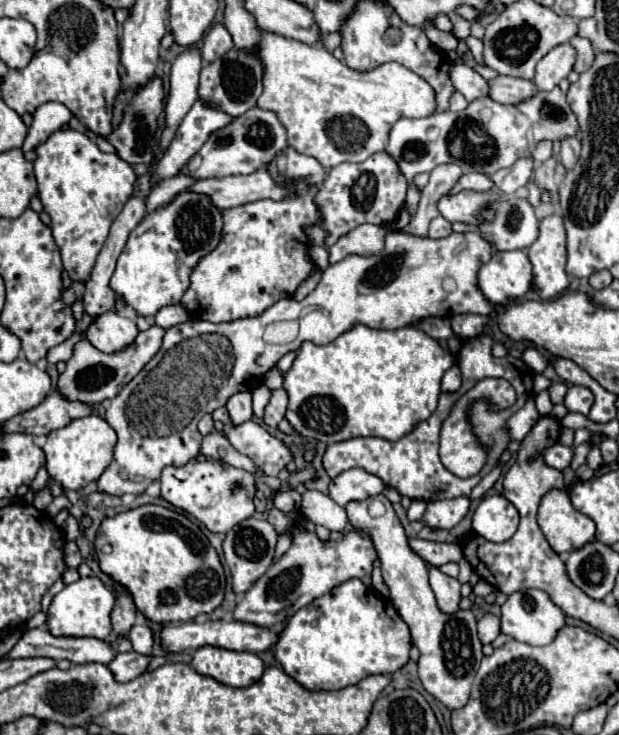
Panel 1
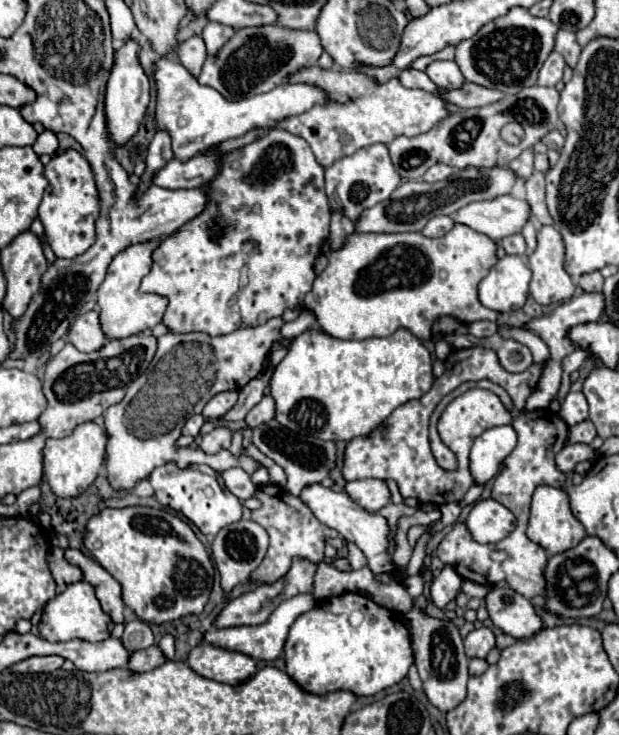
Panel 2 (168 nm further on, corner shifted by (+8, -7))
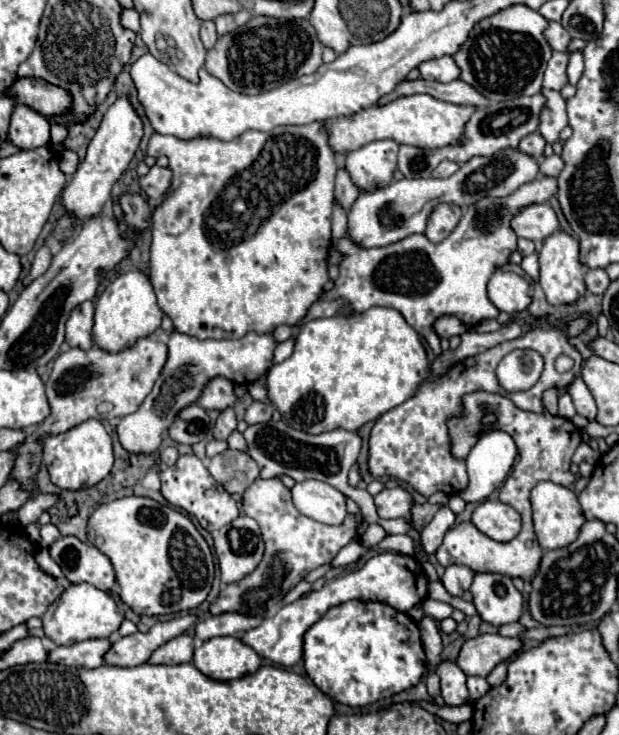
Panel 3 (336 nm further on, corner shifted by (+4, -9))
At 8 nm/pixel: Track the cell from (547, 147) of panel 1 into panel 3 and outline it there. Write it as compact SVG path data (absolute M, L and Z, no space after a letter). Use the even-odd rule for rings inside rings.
M552 155L552 157L544 157L540 161L540 173L548 175L548 177L556 177L564 167L564 161L558 157L558 155Z

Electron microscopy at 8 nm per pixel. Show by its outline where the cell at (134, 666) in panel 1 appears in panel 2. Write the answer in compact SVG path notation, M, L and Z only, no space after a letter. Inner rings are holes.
M152 645L148 649L140 649L140 651L134 651L130 655L130 661L128 661L128 669L136 671L136 673L146 673L146 671L152 671L160 665L164 665L168 659L164 657L162 649L158 645Z

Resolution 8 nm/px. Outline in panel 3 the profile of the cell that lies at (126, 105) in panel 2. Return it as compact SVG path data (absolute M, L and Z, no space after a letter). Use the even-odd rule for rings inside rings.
M122 95L114 101L114 105L104 113L104 119L100 123L100 129L96 131L94 139L88 145L86 159L78 165L74 177L70 179L68 187L62 193L62 207L66 211L76 213L80 221L90 219L92 215L98 215L106 201L112 199L112 187L132 161L140 141L144 135L142 119L138 117L136 109L132 107L128 95Z

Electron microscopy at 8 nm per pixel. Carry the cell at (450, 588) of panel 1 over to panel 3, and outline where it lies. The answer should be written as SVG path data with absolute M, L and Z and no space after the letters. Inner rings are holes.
M452 565L452 567L446 569L446 573L444 573L444 577L442 577L442 585L444 585L444 589L446 589L450 595L462 597L462 593L470 589L472 579L474 579L474 573L472 573L468 567Z

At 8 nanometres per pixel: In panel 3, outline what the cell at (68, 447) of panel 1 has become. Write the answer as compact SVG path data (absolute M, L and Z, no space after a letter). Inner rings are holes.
M88 419L74 427L72 431L48 437L44 441L44 465L50 473L52 483L60 489L78 491L84 487L92 487L110 473L112 463L114 463L112 439L98 419Z

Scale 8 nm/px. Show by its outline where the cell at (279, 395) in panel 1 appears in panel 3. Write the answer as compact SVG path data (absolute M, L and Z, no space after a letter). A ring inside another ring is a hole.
M254 401L248 411L246 411L246 423L248 425L256 425L256 423L268 423L272 419L272 411L274 407L272 405L266 405L262 401Z

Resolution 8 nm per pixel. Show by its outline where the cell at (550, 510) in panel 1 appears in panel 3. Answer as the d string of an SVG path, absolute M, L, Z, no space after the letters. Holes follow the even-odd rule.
M542 481L532 489L530 501L532 501L532 511L534 511L536 539L544 551L566 547L578 539L580 529L586 523L586 519L582 515L582 509L580 509L580 503L574 491L570 491L568 487L550 483L550 481Z

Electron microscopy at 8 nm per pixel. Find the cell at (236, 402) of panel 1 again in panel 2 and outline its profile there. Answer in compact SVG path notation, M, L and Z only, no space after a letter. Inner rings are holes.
M224 391L224 393L218 393L216 397L212 397L212 401L208 401L208 405L204 407L202 415L206 419L218 419L218 417L224 417L236 403L238 399L238 393L236 391Z

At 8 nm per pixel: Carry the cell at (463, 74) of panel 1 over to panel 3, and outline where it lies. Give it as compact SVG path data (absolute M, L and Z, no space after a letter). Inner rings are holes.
M452 57L432 59L432 63L422 63L418 69L420 69L422 79L426 79L426 81L450 83L460 77L460 67L456 65L456 61Z

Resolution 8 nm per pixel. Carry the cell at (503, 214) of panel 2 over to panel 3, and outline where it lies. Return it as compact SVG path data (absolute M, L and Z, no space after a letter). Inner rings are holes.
M532 203L532 205L522 207L510 219L510 227L514 229L518 237L524 237L536 243L546 239L552 231L560 229L556 213L552 211L548 203Z

